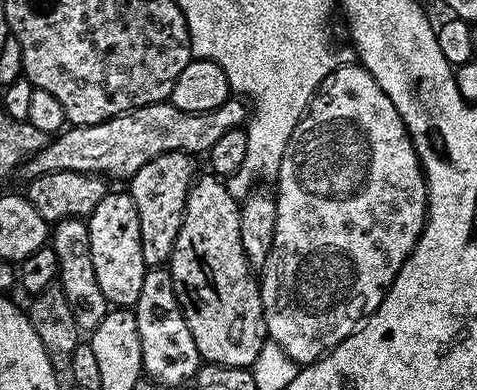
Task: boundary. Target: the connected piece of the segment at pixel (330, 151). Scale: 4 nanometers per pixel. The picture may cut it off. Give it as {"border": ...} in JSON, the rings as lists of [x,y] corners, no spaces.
{"border":[[[339,65],[329,74],[327,85],[322,86],[313,96],[308,111],[299,120],[287,141],[287,149],[283,149],[283,161],[275,176],[276,183],[275,241],[271,241],[271,253],[267,253],[265,266],[259,271],[265,330],[268,338],[278,343],[294,363],[308,365],[316,363],[322,355],[328,355],[346,337],[355,333],[364,320],[377,312],[377,307],[389,292],[393,279],[399,273],[405,258],[412,253],[413,246],[417,244],[417,238],[421,236],[421,231],[425,227],[427,188],[421,170],[421,161],[417,158],[417,150],[413,147],[413,140],[409,138],[409,130],[405,128],[405,122],[399,117],[395,105],[391,105],[391,97],[387,97],[387,93],[379,89],[369,70],[360,65],[354,65],[354,67]]]}

